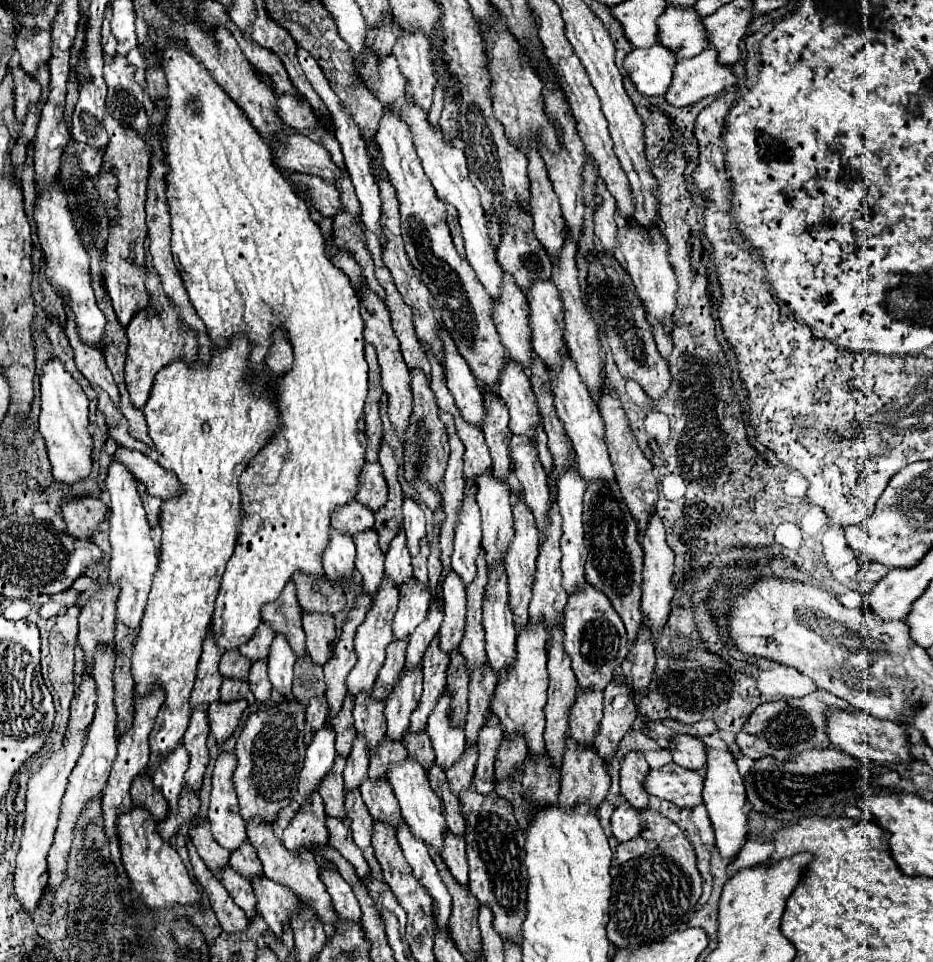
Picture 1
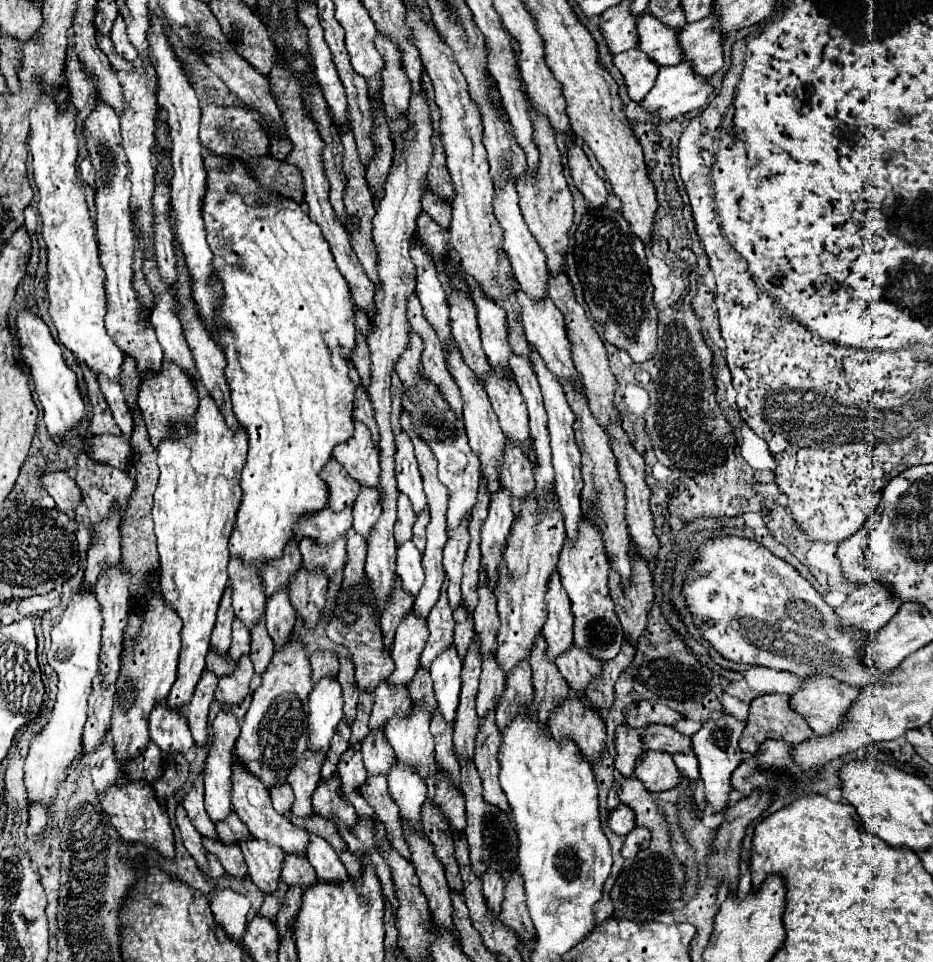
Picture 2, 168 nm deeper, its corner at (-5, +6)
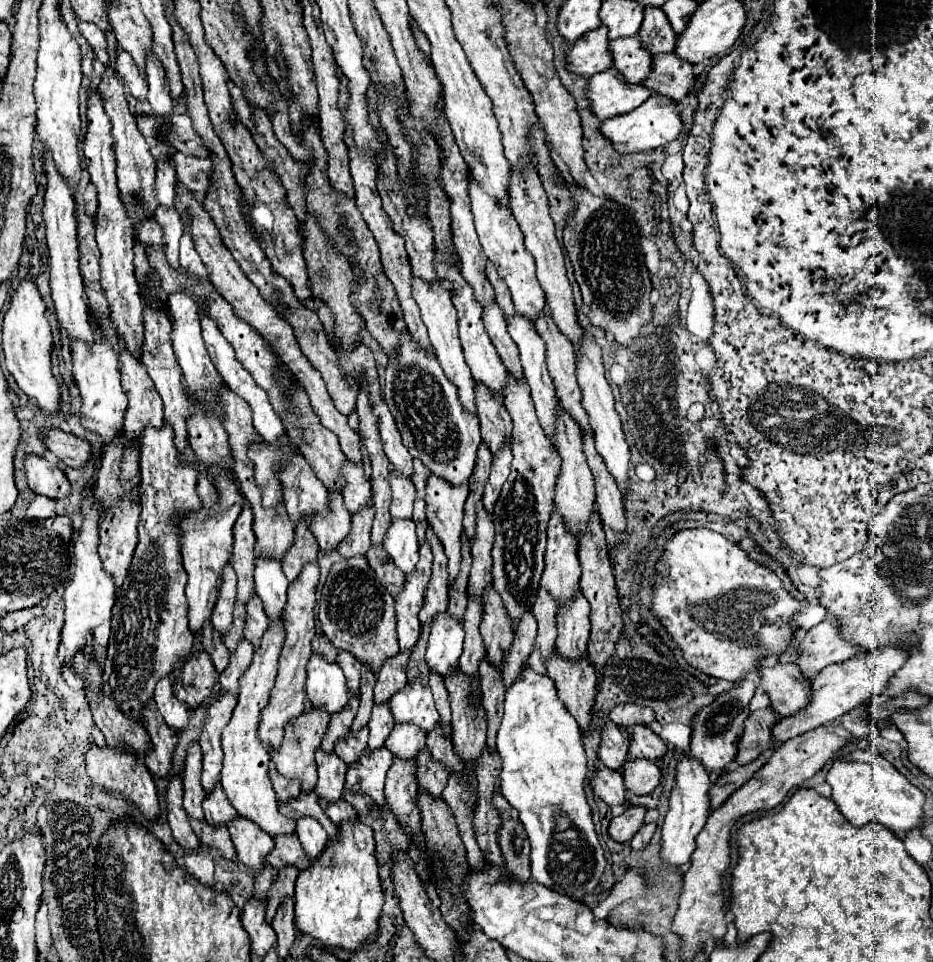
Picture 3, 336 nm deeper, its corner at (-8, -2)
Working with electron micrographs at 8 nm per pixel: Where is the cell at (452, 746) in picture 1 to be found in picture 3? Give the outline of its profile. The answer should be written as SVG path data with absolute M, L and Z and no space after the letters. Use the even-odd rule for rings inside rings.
M448 613L438 615L430 629L428 639L428 651L426 651L426 663L432 673L438 673L440 677L450 677L458 669L458 659L462 655L462 643L464 643L464 629L462 625L448 617Z

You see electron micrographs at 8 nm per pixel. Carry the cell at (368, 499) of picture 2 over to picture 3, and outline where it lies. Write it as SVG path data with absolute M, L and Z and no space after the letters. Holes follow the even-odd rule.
M346 461L344 465L344 477L346 477L346 489L342 493L344 505L352 515L356 515L370 505L372 497L370 481L366 479L362 465L354 465L350 461Z

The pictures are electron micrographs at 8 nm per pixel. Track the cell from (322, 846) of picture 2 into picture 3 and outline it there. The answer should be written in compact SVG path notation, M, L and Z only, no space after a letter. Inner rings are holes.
M304 817L304 819L296 821L296 835L298 835L298 839L300 839L310 861L320 857L320 853L324 853L324 849L328 847L326 831L312 817Z

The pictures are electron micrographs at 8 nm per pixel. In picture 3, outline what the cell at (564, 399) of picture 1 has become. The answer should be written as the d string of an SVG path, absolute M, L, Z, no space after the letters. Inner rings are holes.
M470 175L468 193L470 193L470 199L472 199L474 223L476 223L476 231L478 231L480 243L484 247L484 253L496 265L500 277L506 281L506 285L508 285L508 289L512 293L516 313L526 317L530 323L534 323L542 315L542 311L546 307L546 295L544 295L542 287L538 285L534 257L530 257L530 253L524 247L522 231L518 229L516 221L512 221L510 209L502 209L502 207L498 207L498 203L492 197L486 197L486 193L482 193L480 185L474 181L472 175Z

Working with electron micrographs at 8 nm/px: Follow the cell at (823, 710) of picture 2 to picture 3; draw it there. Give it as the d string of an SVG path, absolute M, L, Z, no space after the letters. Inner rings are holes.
M776 663L774 667L760 667L762 687L770 695L772 707L778 709L780 717L790 717L802 711L812 701L812 681L802 675L794 663Z

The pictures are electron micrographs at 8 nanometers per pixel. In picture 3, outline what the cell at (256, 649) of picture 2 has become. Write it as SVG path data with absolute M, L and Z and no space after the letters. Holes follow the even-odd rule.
M254 597L248 605L248 617L246 617L246 629L244 629L244 637L254 643L254 647L258 647L260 643L260 637L266 633L268 629L268 617L264 615L264 609L262 609L262 601L258 597Z

